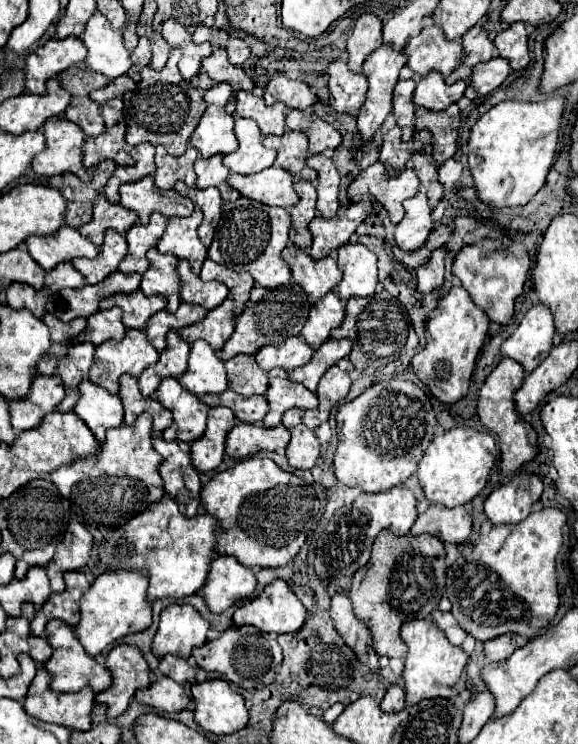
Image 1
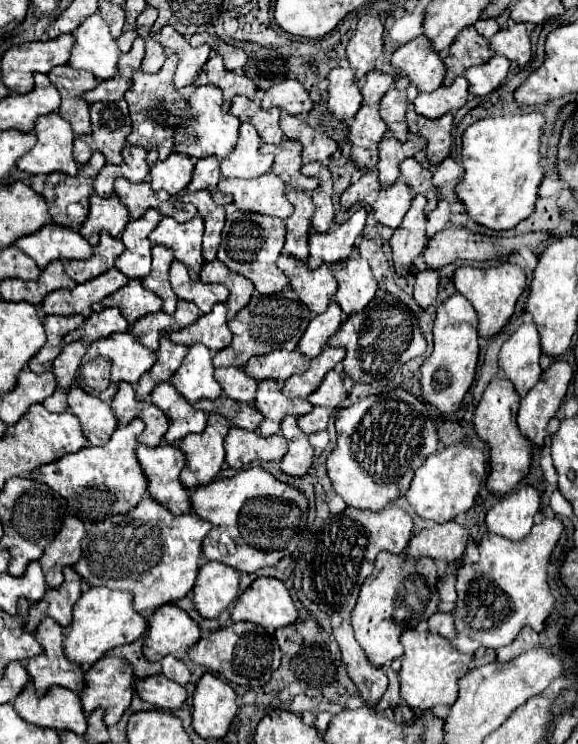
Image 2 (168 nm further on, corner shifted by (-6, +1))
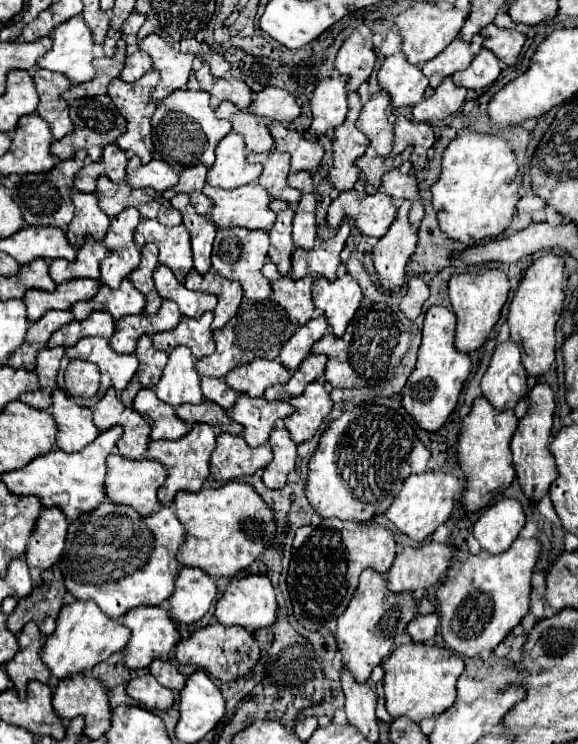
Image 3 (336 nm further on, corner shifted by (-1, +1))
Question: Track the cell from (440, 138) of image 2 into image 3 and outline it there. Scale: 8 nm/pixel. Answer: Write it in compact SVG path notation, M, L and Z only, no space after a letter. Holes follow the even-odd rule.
M398 117L394 121L394 147L392 147L392 157L400 155L408 145L412 145L410 161L414 171L422 171L426 161L428 161L428 149L434 145L434 129L426 123L416 123L406 117Z

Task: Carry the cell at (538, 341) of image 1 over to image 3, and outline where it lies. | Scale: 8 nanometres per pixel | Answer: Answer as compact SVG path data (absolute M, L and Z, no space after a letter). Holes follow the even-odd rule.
M506 341L494 349L488 371L482 377L482 395L492 403L496 411L514 409L514 405L526 395L526 371L522 367L522 351L518 343Z

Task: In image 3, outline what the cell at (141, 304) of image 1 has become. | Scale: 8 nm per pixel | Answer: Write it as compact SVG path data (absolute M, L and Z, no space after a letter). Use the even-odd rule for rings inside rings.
M128 279L120 283L118 289L108 289L106 285L100 285L96 297L88 301L74 303L74 309L70 311L76 321L86 319L92 311L108 311L114 319L120 319L124 315L138 315L142 313L146 305L144 295L130 285Z

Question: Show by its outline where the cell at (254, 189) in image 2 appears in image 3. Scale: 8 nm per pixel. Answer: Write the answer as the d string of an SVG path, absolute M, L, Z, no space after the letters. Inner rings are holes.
M250 183L238 189L218 189L206 185L202 193L212 201L210 219L216 227L246 227L270 231L276 215L270 211L270 197L258 183Z

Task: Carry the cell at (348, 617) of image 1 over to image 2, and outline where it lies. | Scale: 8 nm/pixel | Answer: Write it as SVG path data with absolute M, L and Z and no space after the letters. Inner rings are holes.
M343 619L343 623L333 631L333 635L341 647L347 673L359 687L361 699L365 699L367 703L377 703L387 689L385 669L375 667L371 665L371 661L367 661L367 655L363 653L361 645L355 641L355 633L351 629L349 619Z

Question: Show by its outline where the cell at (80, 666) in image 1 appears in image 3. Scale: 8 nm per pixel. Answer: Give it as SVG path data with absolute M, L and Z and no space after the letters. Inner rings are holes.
M34 621L26 623L24 629L20 631L18 647L20 647L20 653L4 665L4 671L8 673L10 681L14 683L14 689L18 689L18 695L26 697L28 681L32 681L32 679L42 681L42 683L50 681L50 671L40 659L42 639L40 639L38 625Z

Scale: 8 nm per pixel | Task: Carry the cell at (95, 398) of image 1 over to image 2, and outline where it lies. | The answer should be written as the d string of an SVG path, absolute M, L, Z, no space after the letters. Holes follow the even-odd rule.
M79 385L71 387L67 403L69 411L79 417L89 445L105 445L119 425L115 411L109 407L109 403L83 391Z

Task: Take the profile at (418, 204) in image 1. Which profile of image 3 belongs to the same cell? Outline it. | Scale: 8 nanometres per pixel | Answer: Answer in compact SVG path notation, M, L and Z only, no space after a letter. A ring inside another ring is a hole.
M410 201L400 203L398 215L388 233L372 249L372 263L378 275L378 283L390 291L404 285L406 263L416 249L416 233L408 223L410 205Z

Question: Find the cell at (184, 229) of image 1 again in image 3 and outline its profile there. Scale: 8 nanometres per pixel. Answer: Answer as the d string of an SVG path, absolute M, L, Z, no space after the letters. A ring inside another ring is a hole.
M142 219L134 229L134 243L138 247L154 243L158 247L158 263L174 271L176 279L184 283L184 277L192 269L190 233L184 225L166 227L154 219Z

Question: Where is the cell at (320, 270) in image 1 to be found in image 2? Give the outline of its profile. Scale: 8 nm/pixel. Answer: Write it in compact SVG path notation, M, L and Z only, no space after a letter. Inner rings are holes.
M283 253L277 259L277 267L291 279L293 291L311 311L323 313L327 309L335 295L335 275L329 265L309 269L303 261L295 261L295 257L287 257L287 253Z

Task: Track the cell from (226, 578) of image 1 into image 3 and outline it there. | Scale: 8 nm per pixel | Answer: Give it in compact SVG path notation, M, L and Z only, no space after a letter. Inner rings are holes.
M182 567L176 577L174 593L170 595L170 617L176 623L194 623L206 615L216 599L216 583L200 569Z

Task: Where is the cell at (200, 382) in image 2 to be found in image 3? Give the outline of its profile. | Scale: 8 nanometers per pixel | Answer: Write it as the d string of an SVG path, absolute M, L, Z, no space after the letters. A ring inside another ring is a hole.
M178 347L168 353L164 373L154 387L156 397L172 407L178 407L182 403L202 403L204 397L200 391L200 375L196 373L194 365L196 359L186 347Z

